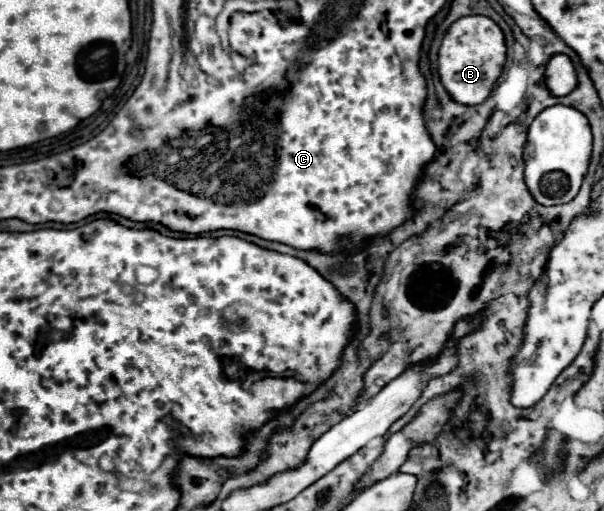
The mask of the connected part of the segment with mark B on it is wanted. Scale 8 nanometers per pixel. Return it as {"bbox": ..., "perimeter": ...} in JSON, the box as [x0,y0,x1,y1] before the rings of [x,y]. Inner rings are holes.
{"bbox":[438,16,506,104],"perimeter":[[[466,16],[446,32],[438,52],[438,72],[452,100],[460,104],[482,104],[494,90],[506,64],[506,42],[500,26],[488,16]]]}

